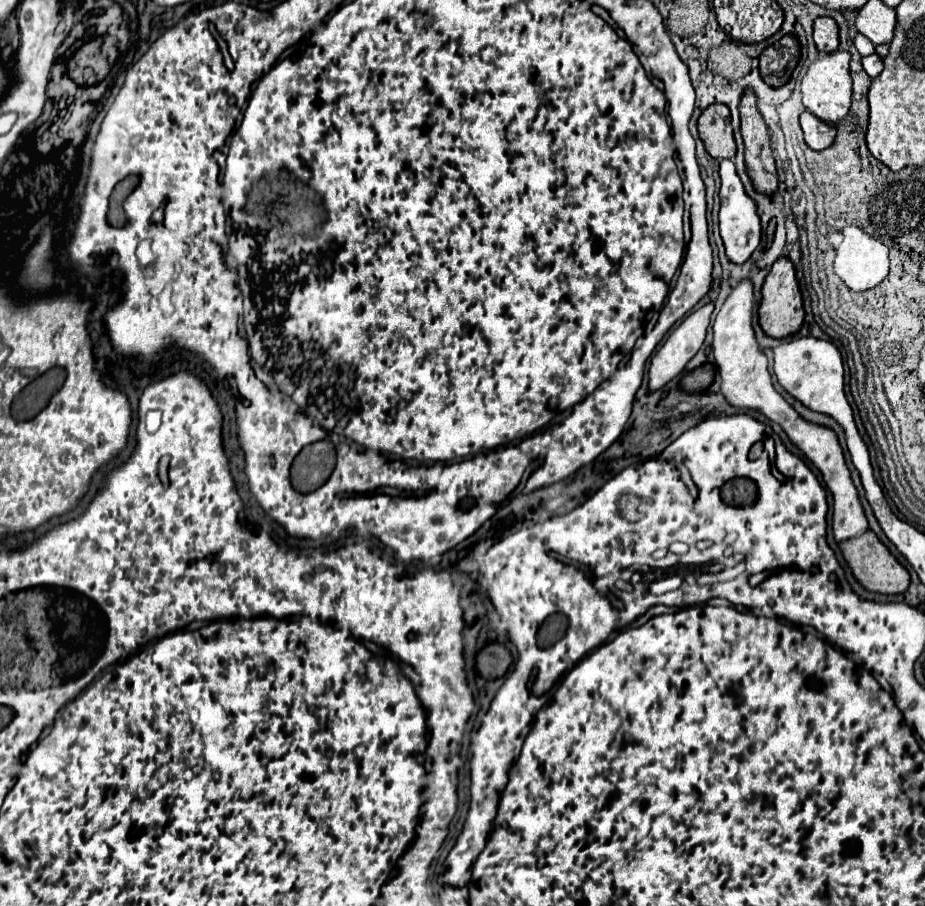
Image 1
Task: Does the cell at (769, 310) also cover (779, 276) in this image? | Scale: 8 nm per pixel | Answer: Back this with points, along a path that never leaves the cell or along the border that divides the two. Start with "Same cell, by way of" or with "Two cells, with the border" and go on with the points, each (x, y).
Same cell, by way of (774, 293)

